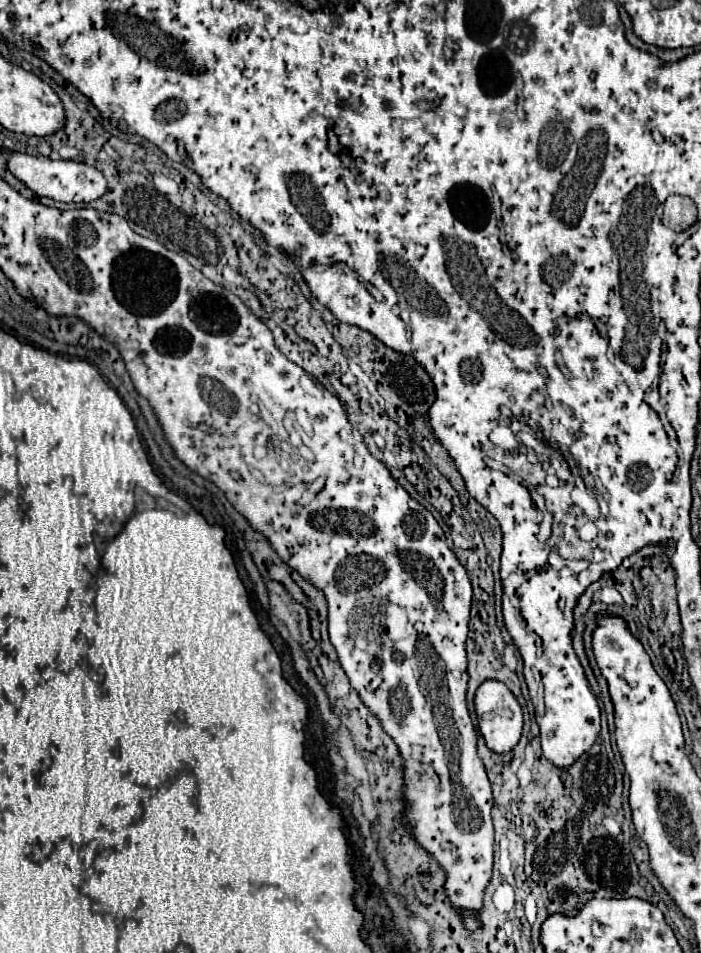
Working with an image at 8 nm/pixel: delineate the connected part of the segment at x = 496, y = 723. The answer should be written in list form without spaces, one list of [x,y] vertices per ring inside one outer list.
[[[495,679],[481,683],[481,687],[477,689],[477,695],[475,695],[475,713],[477,713],[479,729],[491,751],[507,753],[517,745],[517,741],[521,737],[521,727],[523,727],[523,711],[521,711],[519,701],[507,689],[505,683],[495,681]]]

